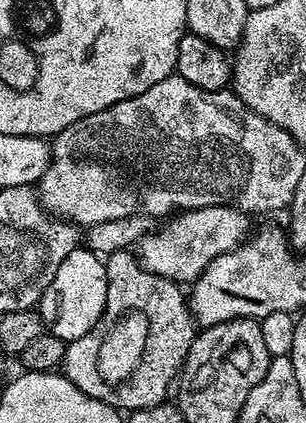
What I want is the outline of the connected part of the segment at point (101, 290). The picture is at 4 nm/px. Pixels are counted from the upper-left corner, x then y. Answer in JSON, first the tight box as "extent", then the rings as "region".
{"extent":[37,247,107,342],"region":[[[80,247],[68,255],[61,267],[57,267],[53,283],[49,283],[41,295],[37,312],[46,332],[66,342],[76,341],[99,322],[106,298],[107,267],[104,258],[86,247]]]}

